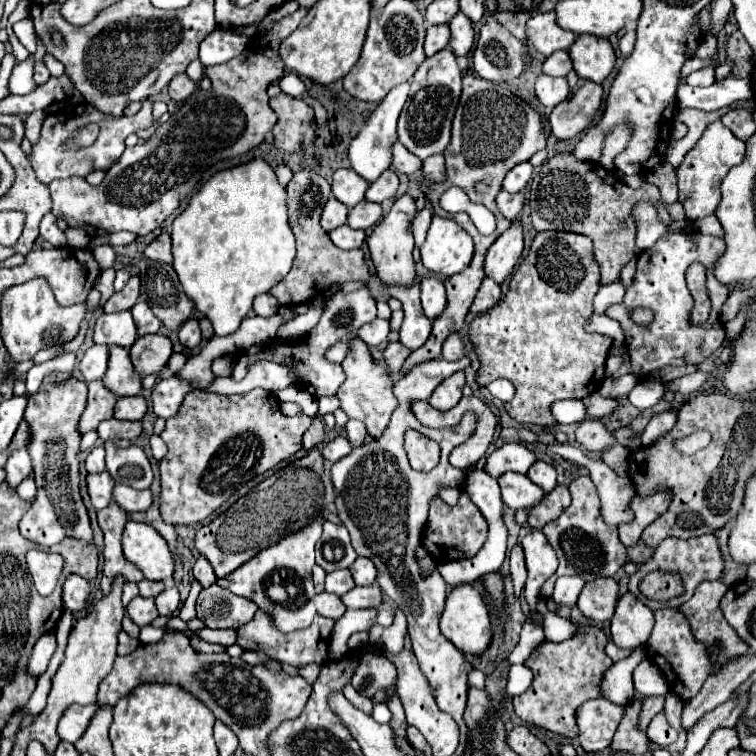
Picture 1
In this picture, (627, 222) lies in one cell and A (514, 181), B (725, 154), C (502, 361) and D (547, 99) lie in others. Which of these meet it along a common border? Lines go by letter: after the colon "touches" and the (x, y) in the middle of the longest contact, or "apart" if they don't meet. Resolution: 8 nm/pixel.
A: touches (531, 177)
B: touches (683, 208)
C: touches (592, 246)
D: apart

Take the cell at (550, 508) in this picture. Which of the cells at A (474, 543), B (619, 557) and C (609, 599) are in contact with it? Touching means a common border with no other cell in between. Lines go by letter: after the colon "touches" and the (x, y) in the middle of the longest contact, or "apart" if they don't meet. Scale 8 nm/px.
A: apart
B: touches (563, 510)
C: apart

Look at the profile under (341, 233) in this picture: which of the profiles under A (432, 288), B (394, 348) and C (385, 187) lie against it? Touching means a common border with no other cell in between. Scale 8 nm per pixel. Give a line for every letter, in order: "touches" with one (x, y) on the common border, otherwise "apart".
A: apart
B: apart
C: apart

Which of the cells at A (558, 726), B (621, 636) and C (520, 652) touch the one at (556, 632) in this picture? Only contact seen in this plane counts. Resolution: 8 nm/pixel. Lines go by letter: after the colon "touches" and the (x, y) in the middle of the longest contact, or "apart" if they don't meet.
A: touches (564, 639)
B: apart
C: touches (543, 632)

